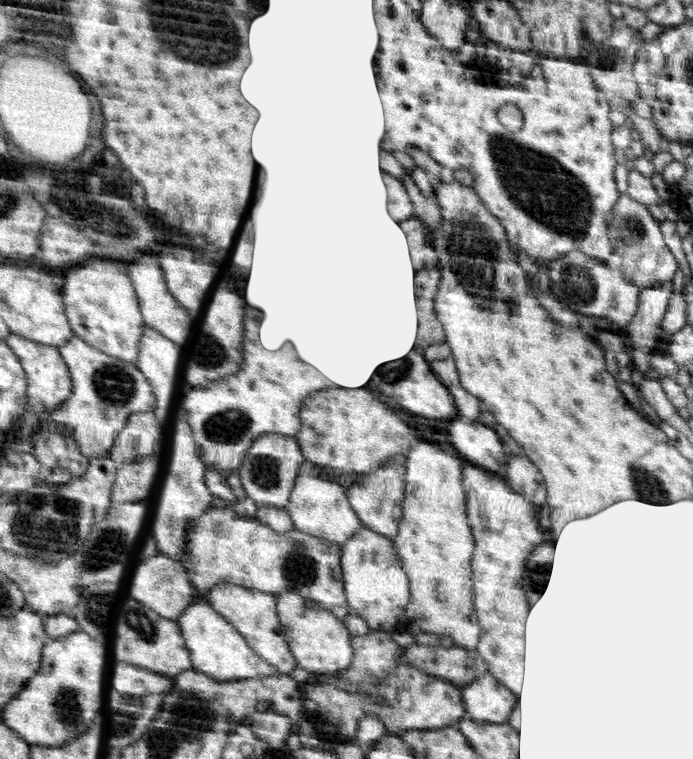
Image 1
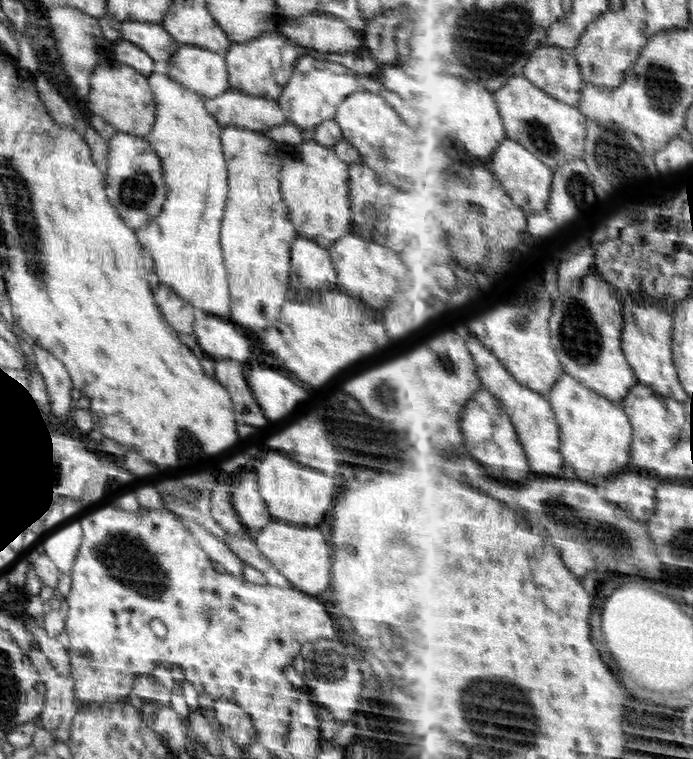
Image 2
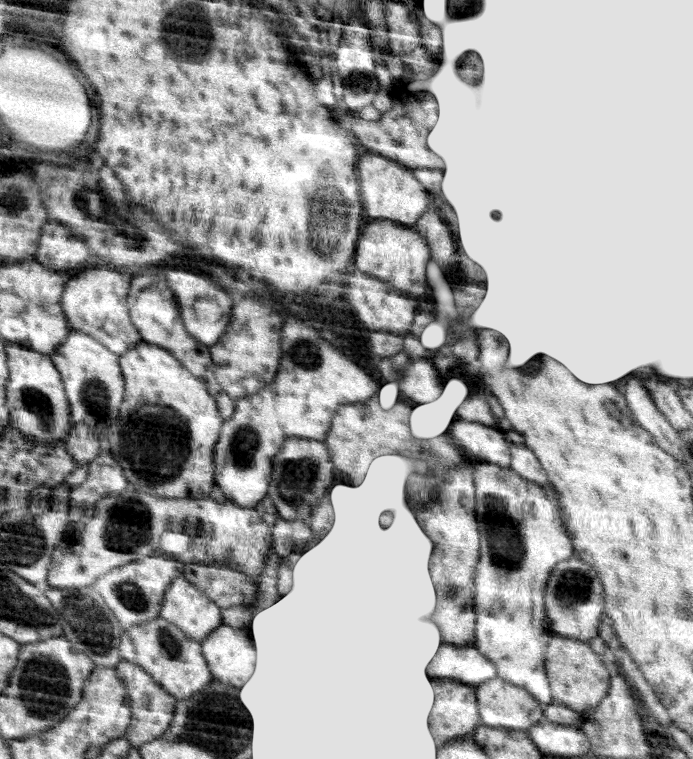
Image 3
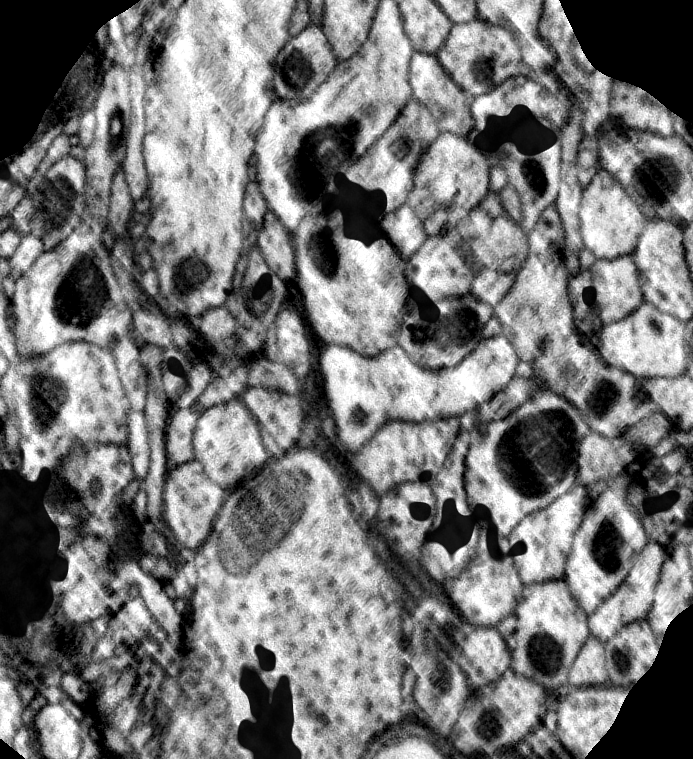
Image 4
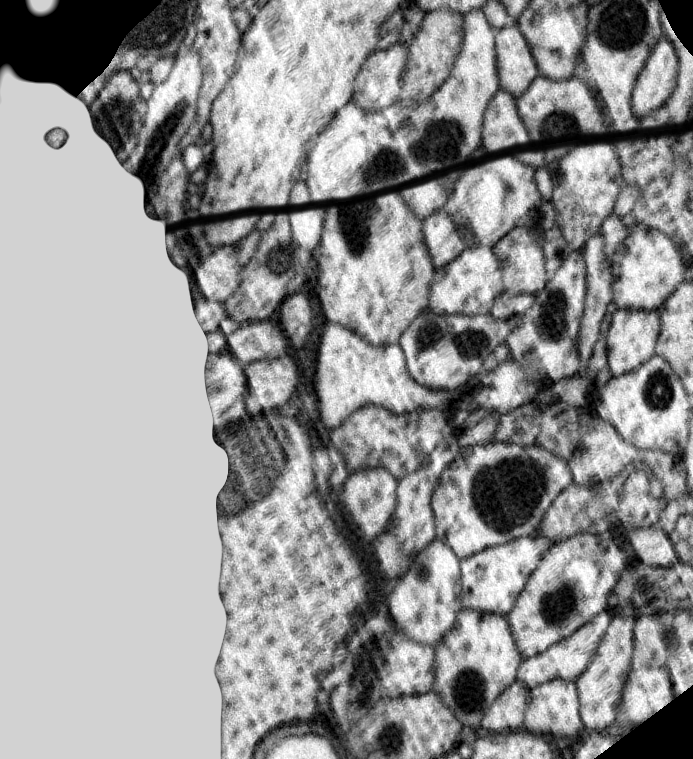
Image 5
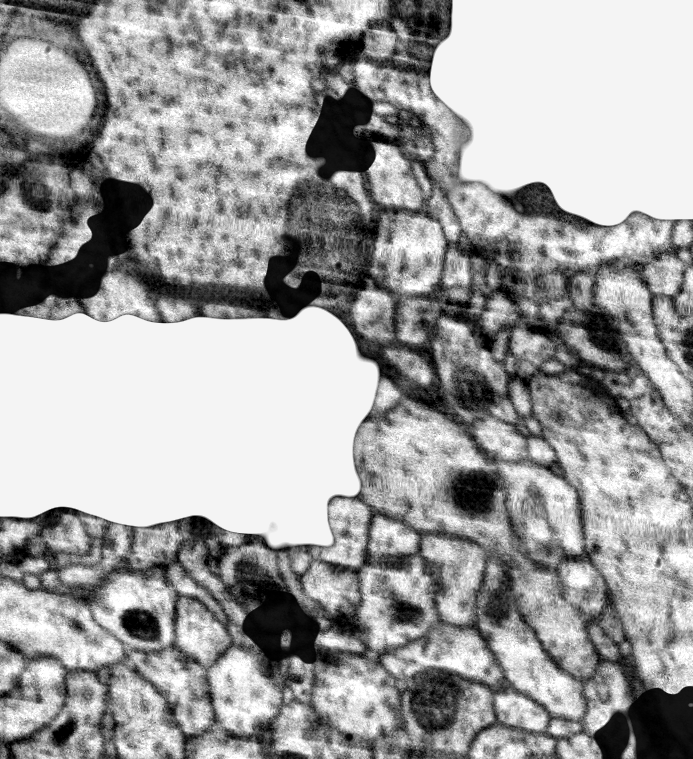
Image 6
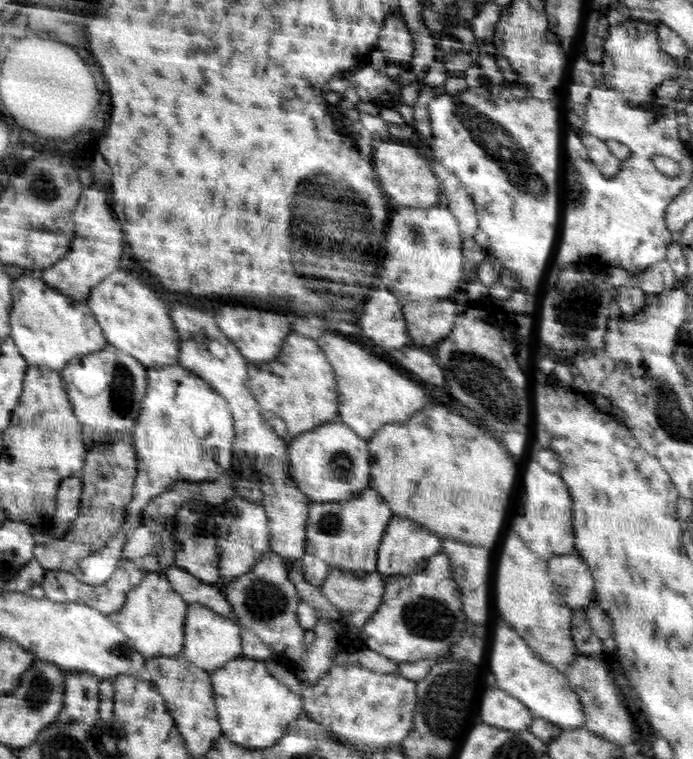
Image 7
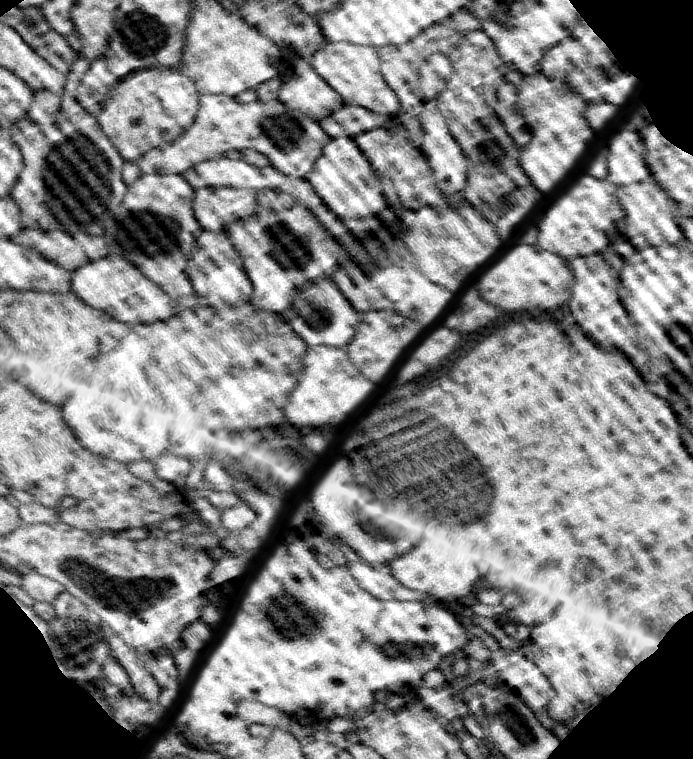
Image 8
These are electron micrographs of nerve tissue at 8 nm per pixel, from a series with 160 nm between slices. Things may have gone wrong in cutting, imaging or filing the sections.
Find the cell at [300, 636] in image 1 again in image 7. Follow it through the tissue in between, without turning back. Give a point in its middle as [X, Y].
[368, 710]

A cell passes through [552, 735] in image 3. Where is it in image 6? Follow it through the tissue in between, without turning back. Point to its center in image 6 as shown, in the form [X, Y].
[582, 752]

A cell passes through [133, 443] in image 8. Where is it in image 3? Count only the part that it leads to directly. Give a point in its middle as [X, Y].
[523, 536]

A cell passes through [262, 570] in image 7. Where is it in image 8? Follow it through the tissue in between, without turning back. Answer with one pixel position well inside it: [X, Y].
[290, 143]

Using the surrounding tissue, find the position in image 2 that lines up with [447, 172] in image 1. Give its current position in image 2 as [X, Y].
[223, 574]

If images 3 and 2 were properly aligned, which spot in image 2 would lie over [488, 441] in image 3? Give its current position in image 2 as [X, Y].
[214, 341]

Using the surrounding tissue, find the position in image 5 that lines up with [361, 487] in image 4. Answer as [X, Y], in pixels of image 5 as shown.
[330, 472]

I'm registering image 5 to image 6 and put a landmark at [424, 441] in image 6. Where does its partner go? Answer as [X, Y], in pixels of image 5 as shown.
[348, 270]

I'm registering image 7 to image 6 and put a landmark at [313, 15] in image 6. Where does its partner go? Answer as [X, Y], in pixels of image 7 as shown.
[323, 17]

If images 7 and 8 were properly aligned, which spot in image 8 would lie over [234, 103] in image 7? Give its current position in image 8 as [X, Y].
[590, 518]

